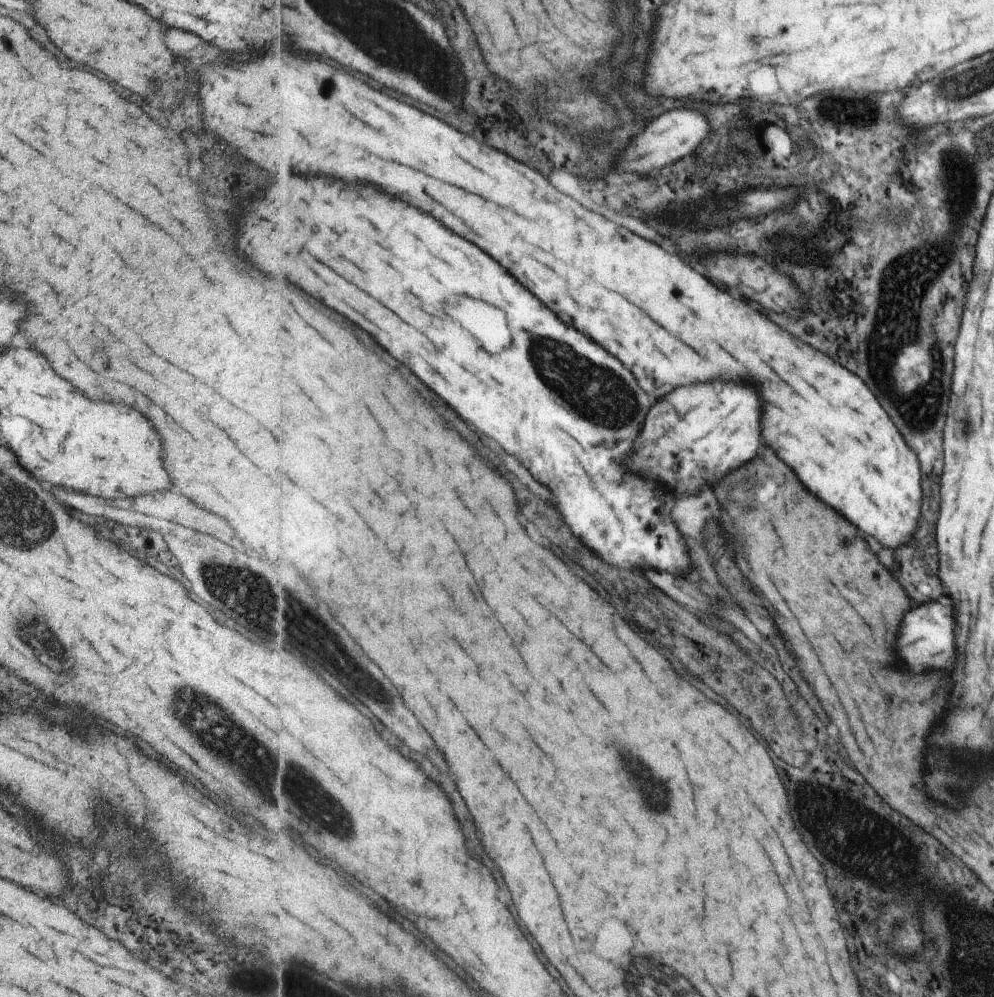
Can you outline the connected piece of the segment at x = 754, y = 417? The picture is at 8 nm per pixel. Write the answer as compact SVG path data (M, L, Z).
M739 382L695 384L671 390L669 396L665 394L655 404L627 466L647 474L647 478L659 478L677 498L687 498L699 496L703 486L717 484L729 472L751 462L759 454L761 444L761 398L753 386Z

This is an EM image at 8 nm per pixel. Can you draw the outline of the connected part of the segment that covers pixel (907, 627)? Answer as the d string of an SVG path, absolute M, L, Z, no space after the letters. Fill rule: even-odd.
M939 602L915 606L911 614L903 620L903 634L899 636L899 652L903 656L903 666L913 674L923 674L929 670L951 670L955 660L955 646L953 646L953 608L941 606ZM931 632L939 642L931 642Z

